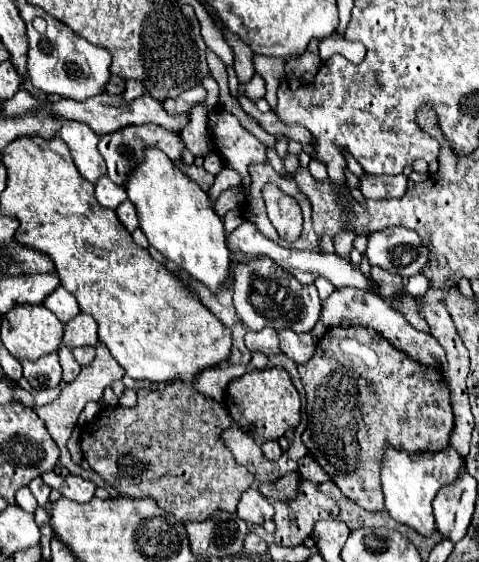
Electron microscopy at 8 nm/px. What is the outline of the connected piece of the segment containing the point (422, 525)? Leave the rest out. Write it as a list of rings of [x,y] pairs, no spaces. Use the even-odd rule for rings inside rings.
[[[446,448],[440,452],[424,452],[424,454],[406,454],[388,450],[382,468],[382,490],[386,496],[388,514],[408,526],[414,528],[422,536],[432,536],[436,530],[432,502],[438,490],[456,478],[456,468],[460,468],[460,454],[454,448]]]

